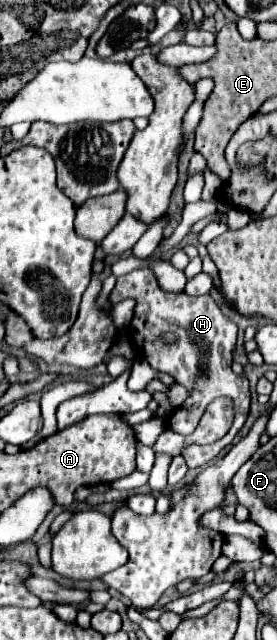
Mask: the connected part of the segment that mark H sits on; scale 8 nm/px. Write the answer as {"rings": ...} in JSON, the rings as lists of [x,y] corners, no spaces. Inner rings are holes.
{"rings":[[[136,269],[132,273],[126,273],[116,279],[116,287],[110,293],[112,301],[124,301],[134,299],[134,319],[136,323],[142,323],[142,327],[134,333],[132,343],[138,351],[138,355],[148,361],[148,365],[160,373],[168,373],[174,377],[176,383],[184,385],[188,389],[188,399],[174,409],[174,413],[168,419],[168,429],[180,435],[190,435],[196,427],[200,417],[204,415],[206,407],[216,397],[230,397],[234,405],[234,423],[230,431],[212,445],[186,445],[182,449],[182,457],[190,469],[202,467],[210,463],[230,441],[236,437],[240,427],[246,421],[248,409],[250,409],[250,391],[248,391],[248,379],[242,375],[232,373],[232,353],[238,339],[238,327],[234,321],[230,321],[216,301],[210,295],[192,297],[184,291],[168,293],[158,285],[158,279],[152,269]],[[172,333],[176,341],[168,343],[166,335]]]}

